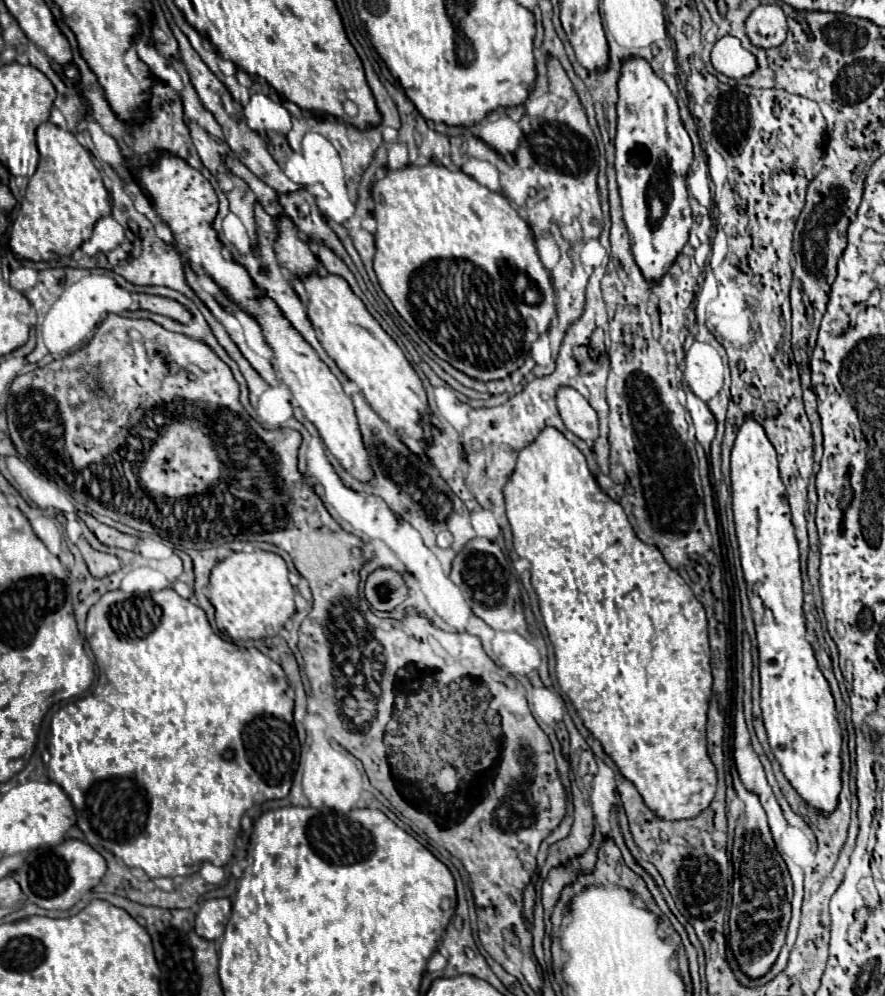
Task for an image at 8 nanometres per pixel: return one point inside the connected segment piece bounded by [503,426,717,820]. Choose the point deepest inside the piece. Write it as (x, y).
(630, 639)

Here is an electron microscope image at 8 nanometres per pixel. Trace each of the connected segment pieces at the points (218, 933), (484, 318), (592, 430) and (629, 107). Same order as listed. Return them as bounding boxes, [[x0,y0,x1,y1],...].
[[195,898,227,940],[371,164,555,380],[557,386,599,442],[615,58,693,282]]

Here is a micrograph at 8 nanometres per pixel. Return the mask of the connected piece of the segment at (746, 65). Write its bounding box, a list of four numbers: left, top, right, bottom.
[711,36,757,78]

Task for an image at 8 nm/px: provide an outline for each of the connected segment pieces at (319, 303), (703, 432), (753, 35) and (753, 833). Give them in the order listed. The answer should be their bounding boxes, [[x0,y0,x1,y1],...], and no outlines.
[[303,274,431,440],[685,390,715,452],[745,4,787,48],[729,774,793,980]]

